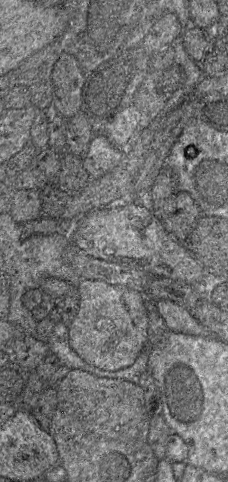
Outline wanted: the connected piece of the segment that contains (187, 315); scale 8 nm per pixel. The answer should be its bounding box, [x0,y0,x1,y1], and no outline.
[153,300,211,336]

